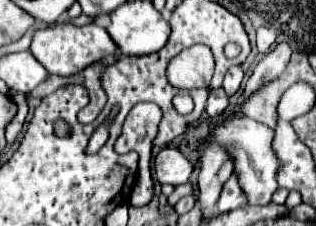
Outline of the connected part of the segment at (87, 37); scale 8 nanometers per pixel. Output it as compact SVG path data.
M58 23L56 27L48 27L48 29L38 29L34 33L30 51L32 55L46 67L48 73L52 75L74 75L82 69L86 69L88 65L102 61L110 55L116 55L116 43L112 41L112 37L108 35L108 31L100 25L84 25L84 27L76 27L70 23Z

